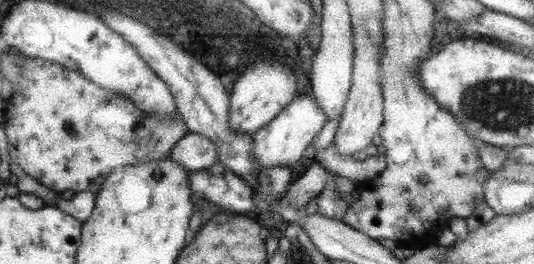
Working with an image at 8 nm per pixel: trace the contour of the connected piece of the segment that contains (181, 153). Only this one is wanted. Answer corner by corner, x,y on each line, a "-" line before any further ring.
189,133
177,142
169,157
187,172
204,170
218,162
217,146
201,134

